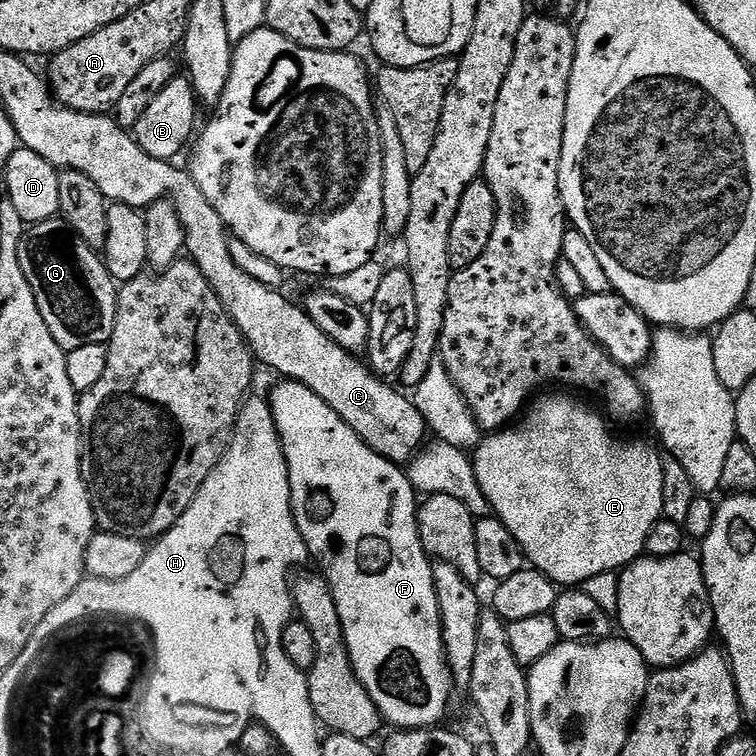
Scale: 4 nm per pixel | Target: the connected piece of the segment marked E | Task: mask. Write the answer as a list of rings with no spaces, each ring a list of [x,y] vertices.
[[[541,395],[523,413],[522,419],[515,426],[509,426],[499,432],[485,435],[480,441],[479,448],[475,449],[474,463],[478,486],[482,486],[482,494],[486,494],[489,509],[494,513],[496,519],[506,526],[506,530],[510,530],[510,534],[514,534],[514,538],[518,538],[518,546],[522,546],[525,561],[531,567],[537,568],[542,574],[546,574],[546,578],[553,580],[557,586],[582,586],[587,580],[594,578],[594,574],[619,573],[645,555],[646,538],[650,535],[650,530],[654,530],[654,526],[664,515],[663,464],[665,457],[656,444],[657,449],[644,440],[619,440],[608,429],[609,421],[599,411],[596,413],[594,409],[587,408],[582,401],[572,397],[575,395],[564,395],[568,396]]]

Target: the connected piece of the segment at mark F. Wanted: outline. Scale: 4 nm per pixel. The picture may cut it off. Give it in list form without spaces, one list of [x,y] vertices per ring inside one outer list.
[[[287,378],[281,379],[279,383],[280,385],[273,390],[272,396],[270,395],[270,403],[272,417],[278,426],[282,450],[286,454],[288,481],[292,495],[292,513],[296,519],[298,530],[308,547],[309,557],[314,564],[316,560],[315,567],[320,575],[326,578],[326,582],[334,594],[334,602],[338,606],[338,618],[342,622],[342,630],[354,674],[358,678],[358,682],[362,682],[362,686],[366,686],[366,694],[370,694],[370,698],[374,698],[374,706],[378,706],[381,717],[387,723],[389,720],[393,729],[437,727],[443,721],[440,719],[448,712],[448,703],[452,700],[454,685],[442,638],[438,594],[434,590],[434,574],[432,573],[433,561],[422,546],[422,538],[418,530],[418,518],[416,517],[418,493],[408,481],[408,473],[401,465],[390,462],[386,458],[382,458],[382,454],[370,450],[370,446],[366,446],[366,442],[362,442],[362,438],[358,438],[358,434],[354,434],[354,430],[350,430],[350,426],[346,426],[346,422],[342,422],[342,418],[338,418],[338,414],[334,414],[334,410],[330,410],[330,406],[326,406],[326,402],[322,402],[322,398],[318,398],[318,394],[314,394],[314,390],[310,390],[304,384],[299,384],[296,380]]]

